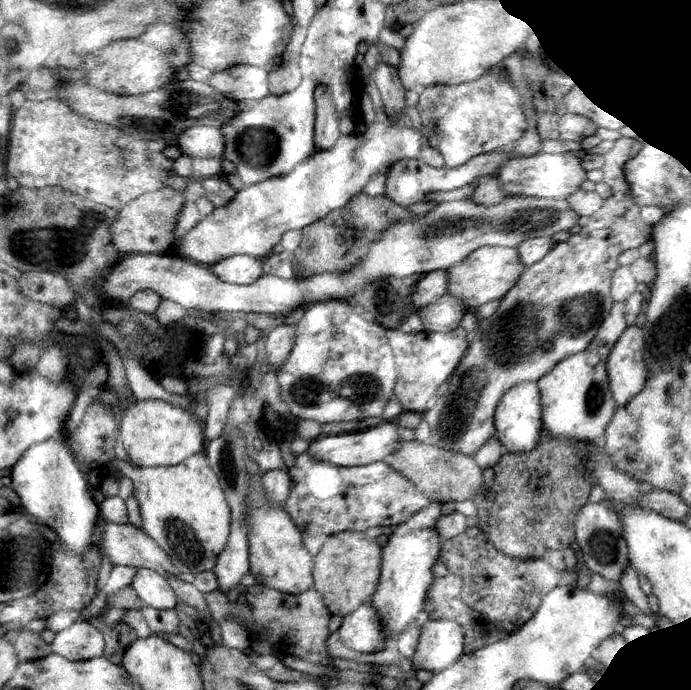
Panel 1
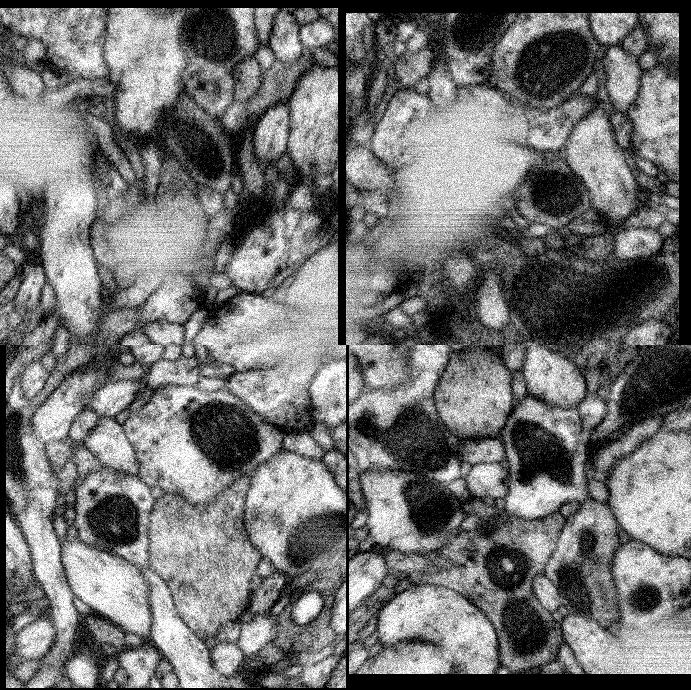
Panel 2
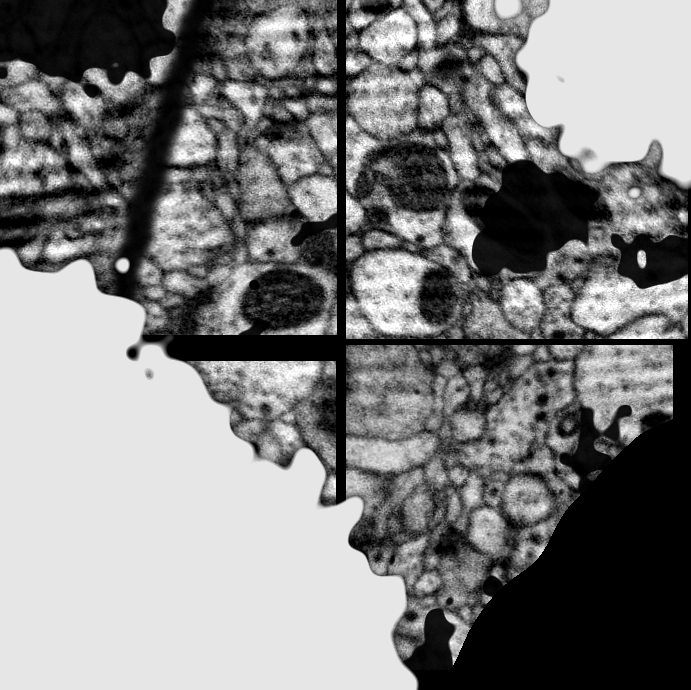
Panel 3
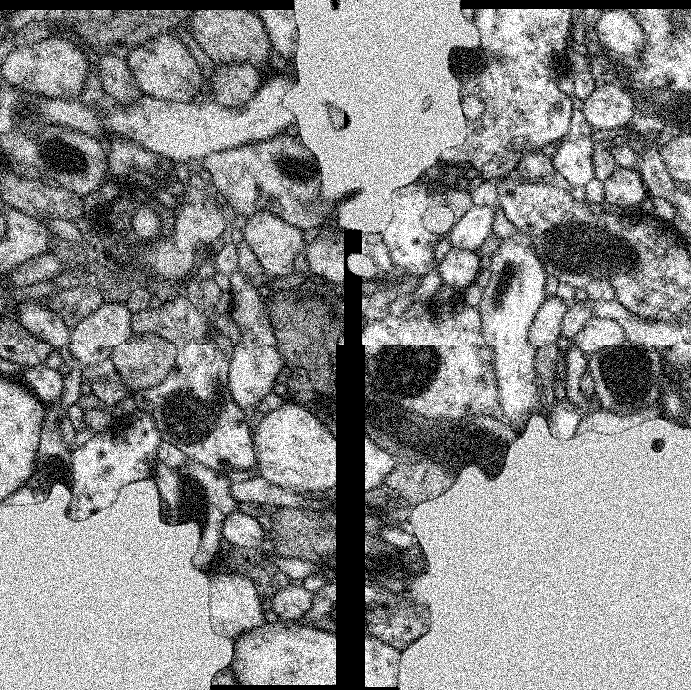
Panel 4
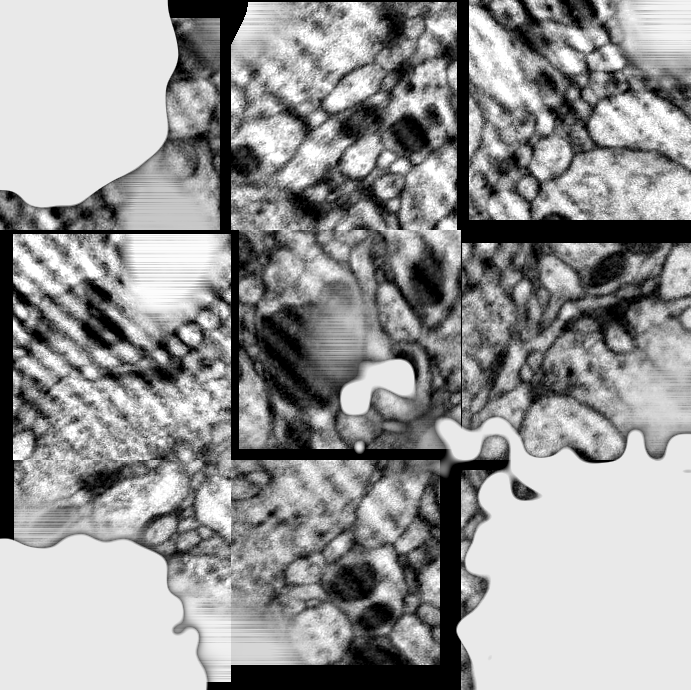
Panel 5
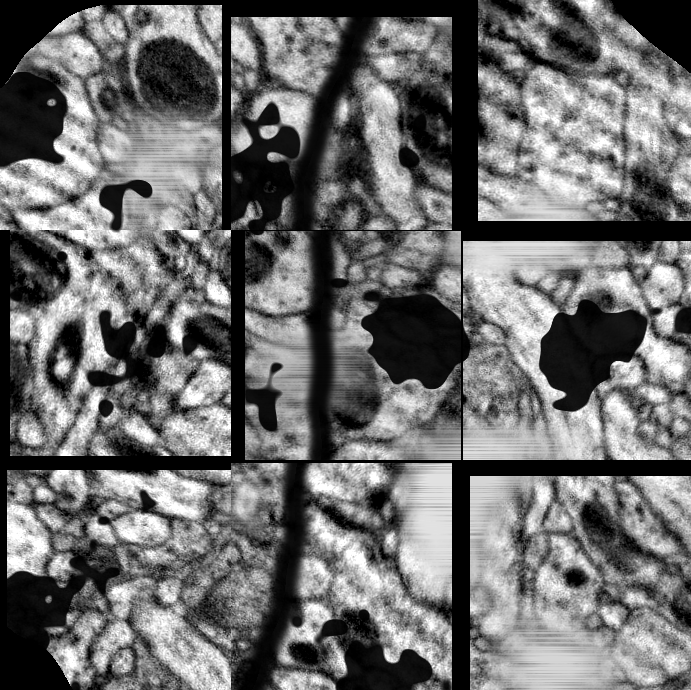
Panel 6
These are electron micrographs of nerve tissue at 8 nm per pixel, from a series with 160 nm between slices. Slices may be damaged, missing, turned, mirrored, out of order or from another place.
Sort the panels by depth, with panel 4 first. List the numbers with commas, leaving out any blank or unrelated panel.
4, 3, 2, 6, 1, 5

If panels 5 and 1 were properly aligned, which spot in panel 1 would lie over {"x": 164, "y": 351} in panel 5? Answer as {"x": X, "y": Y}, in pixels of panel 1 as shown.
{"x": 97, "y": 290}

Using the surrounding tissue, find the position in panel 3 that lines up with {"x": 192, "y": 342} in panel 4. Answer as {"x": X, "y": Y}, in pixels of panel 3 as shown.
{"x": 331, "y": 127}

